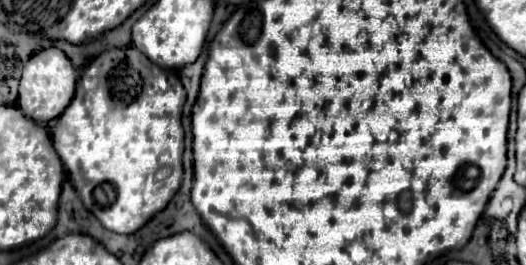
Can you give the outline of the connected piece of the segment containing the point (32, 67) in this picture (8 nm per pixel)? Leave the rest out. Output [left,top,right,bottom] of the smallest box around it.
[17,46,77,122]

